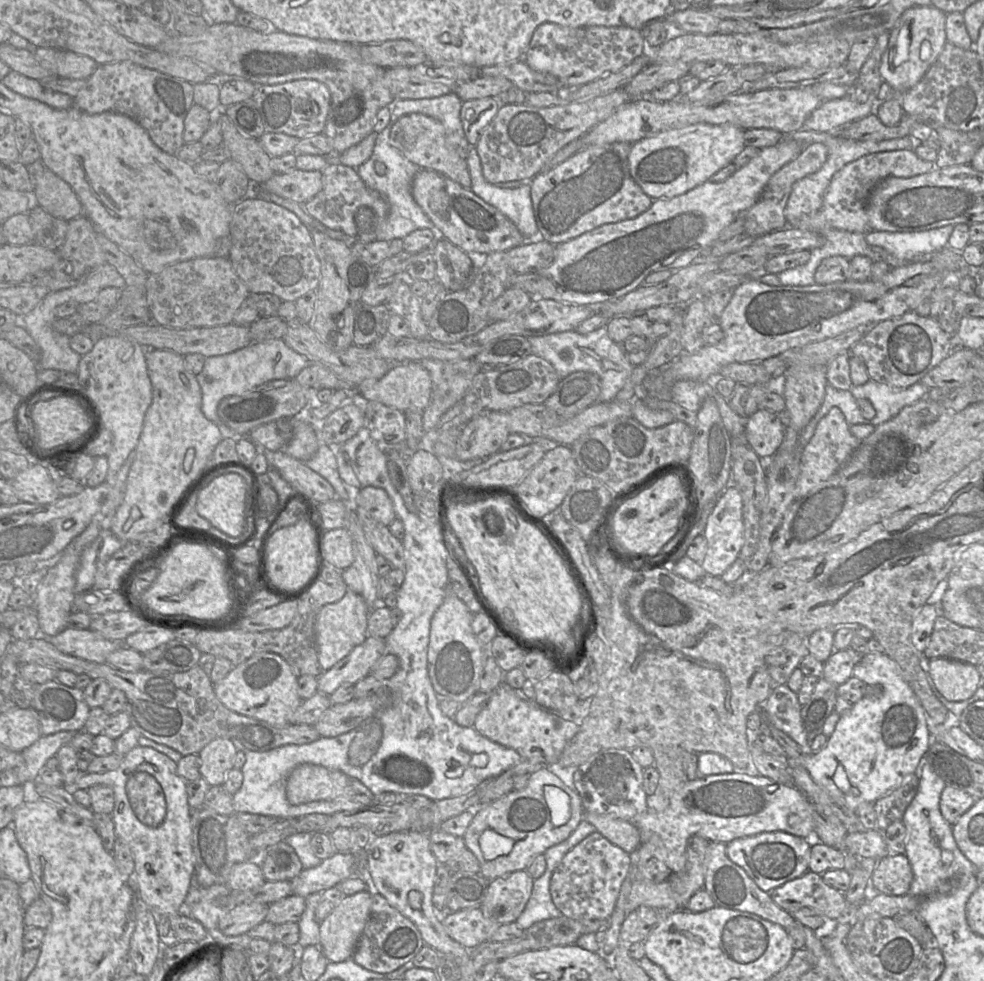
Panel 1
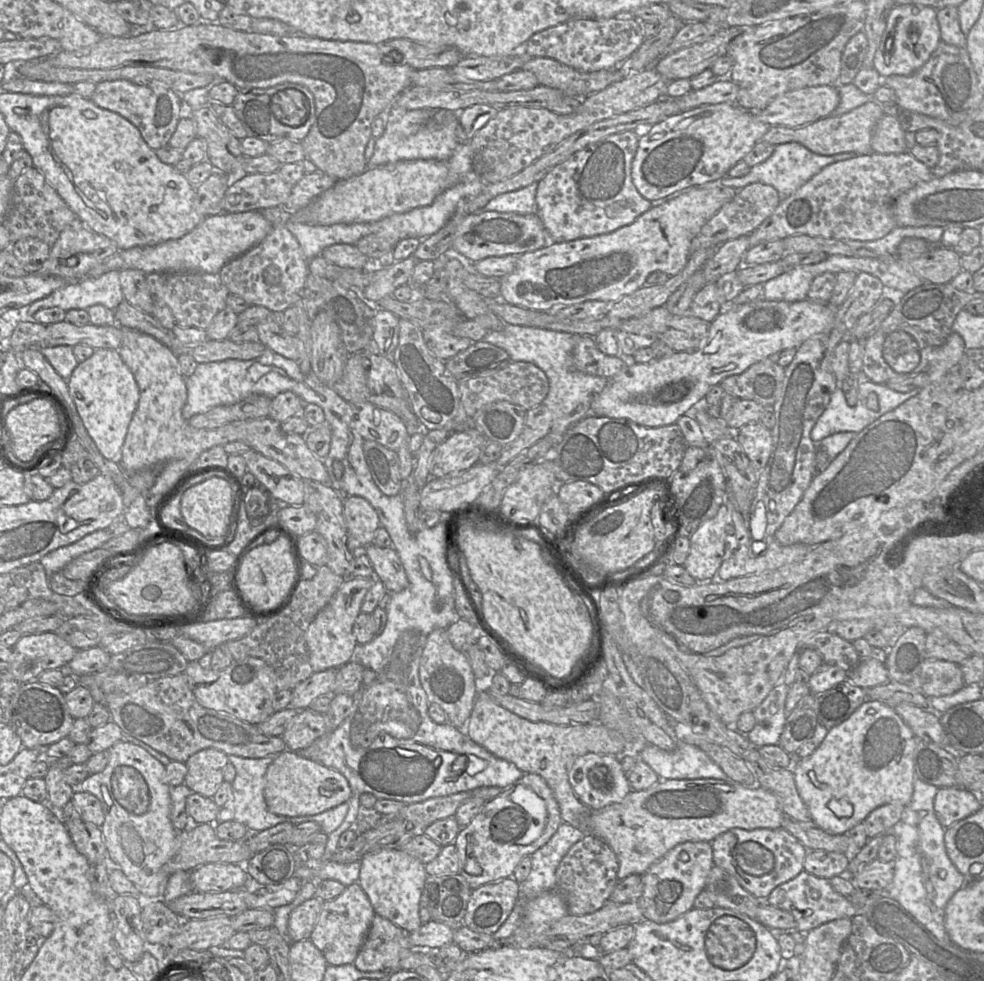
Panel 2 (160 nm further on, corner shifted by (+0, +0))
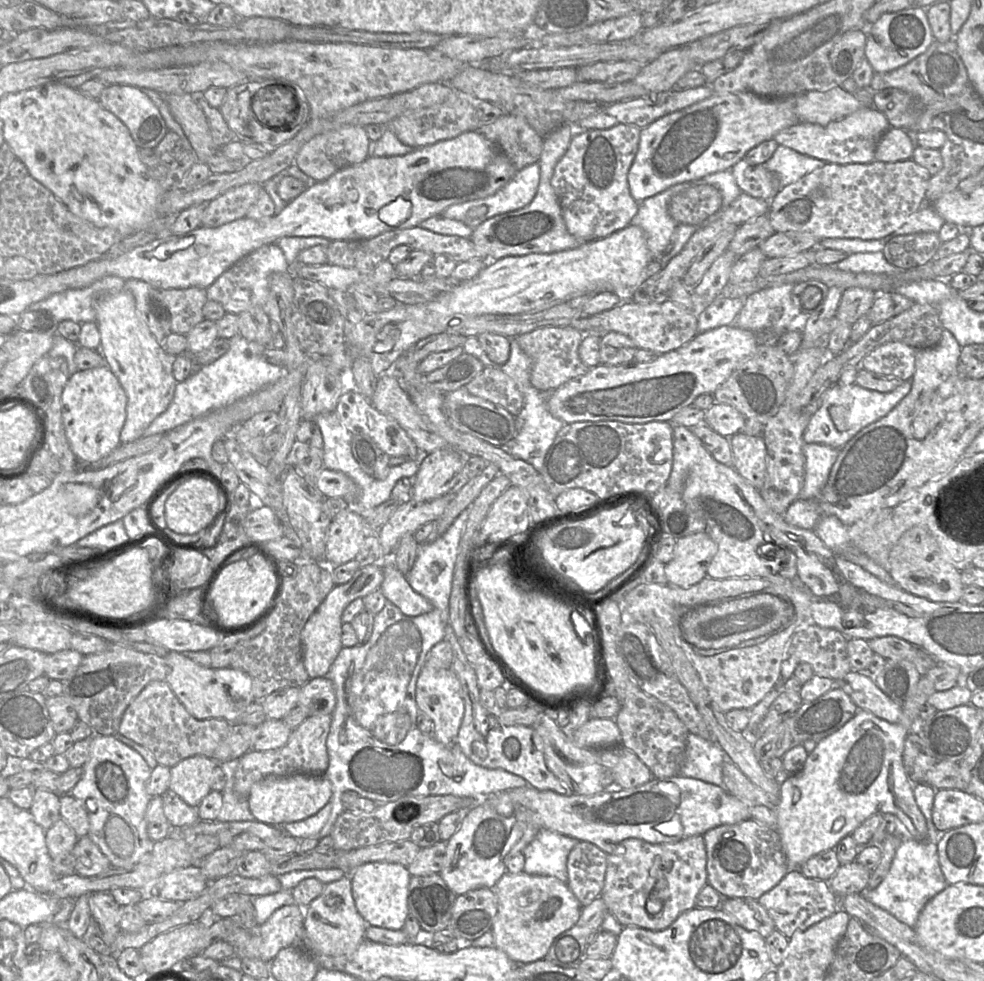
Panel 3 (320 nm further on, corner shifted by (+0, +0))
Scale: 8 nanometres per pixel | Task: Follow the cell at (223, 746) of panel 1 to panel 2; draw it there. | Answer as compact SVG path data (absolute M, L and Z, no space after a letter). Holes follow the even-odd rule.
M214 748L194 753L185 762L187 773L183 784L192 793L212 798L223 782L223 770L228 761L228 755Z

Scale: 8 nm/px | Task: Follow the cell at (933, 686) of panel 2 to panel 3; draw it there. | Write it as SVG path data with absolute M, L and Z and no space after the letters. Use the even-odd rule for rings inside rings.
M921 676L915 693L902 707L903 713L899 723L890 723L869 711L858 710L856 715L840 729L819 741L813 752L808 755L802 769L792 774L780 786L779 802L772 808L777 816L776 829L792 869L799 868L817 854L834 849L843 838L852 834L866 819L875 814L896 815L905 826L908 837L917 841L926 839L928 834L926 818L916 803L914 784L905 771L902 756L905 739L910 732L917 733L920 711L934 692L936 691L933 684ZM865 721L870 722L871 727L863 727Z

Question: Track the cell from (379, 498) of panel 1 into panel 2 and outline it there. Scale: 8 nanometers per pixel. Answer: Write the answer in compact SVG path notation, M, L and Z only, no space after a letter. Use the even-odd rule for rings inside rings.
M348 496L343 502L343 516L347 530L347 548L358 553L372 544L380 527L378 515L363 497Z

